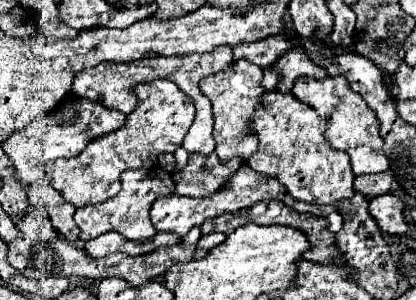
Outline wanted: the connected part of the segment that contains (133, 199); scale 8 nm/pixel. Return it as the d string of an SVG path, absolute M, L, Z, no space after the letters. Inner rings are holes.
M151 167L151 169L131 169L123 173L121 177L121 191L111 197L109 201L103 201L99 205L87 205L79 207L75 211L75 223L81 229L81 239L87 241L91 237L97 237L107 231L117 231L125 239L131 241L151 241L155 237L155 227L149 221L149 209L157 197L171 195L175 193L175 181L171 173L167 173L161 167Z

